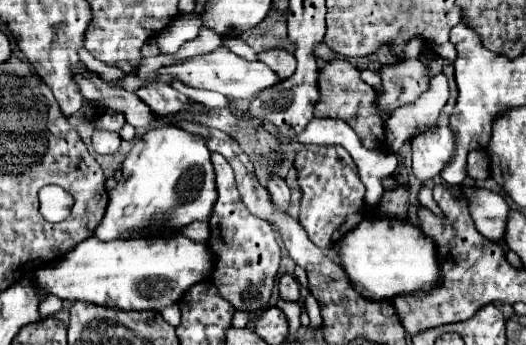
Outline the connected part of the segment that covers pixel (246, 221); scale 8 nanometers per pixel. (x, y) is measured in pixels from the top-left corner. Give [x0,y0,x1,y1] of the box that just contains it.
[209,155,279,311]

